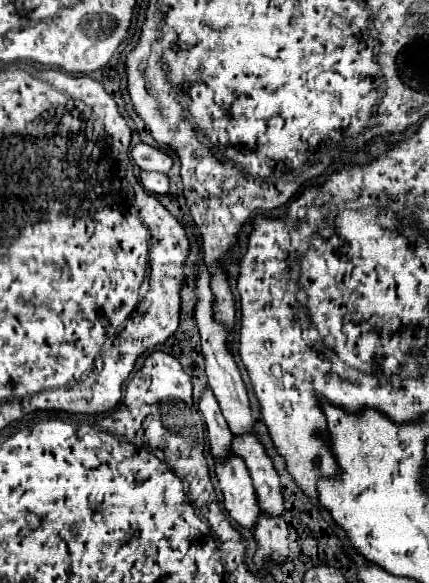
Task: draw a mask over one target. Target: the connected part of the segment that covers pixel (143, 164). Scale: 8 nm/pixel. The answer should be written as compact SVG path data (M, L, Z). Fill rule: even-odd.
M142 142L132 148L132 158L146 172L168 172L172 168L172 158L166 152Z

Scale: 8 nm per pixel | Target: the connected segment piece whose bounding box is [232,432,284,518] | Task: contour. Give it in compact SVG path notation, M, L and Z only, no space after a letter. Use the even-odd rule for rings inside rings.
M252 432L244 436L234 436L232 450L242 456L242 460L246 462L252 474L254 488L260 502L260 512L270 518L282 518L284 496L282 496L280 478L272 466L270 456L264 452L262 444L258 442L258 438Z

